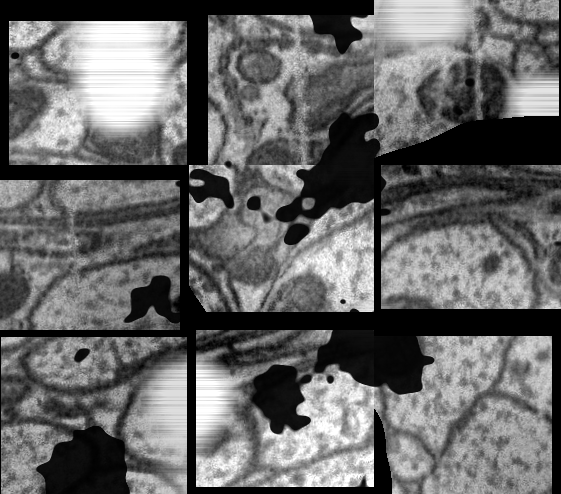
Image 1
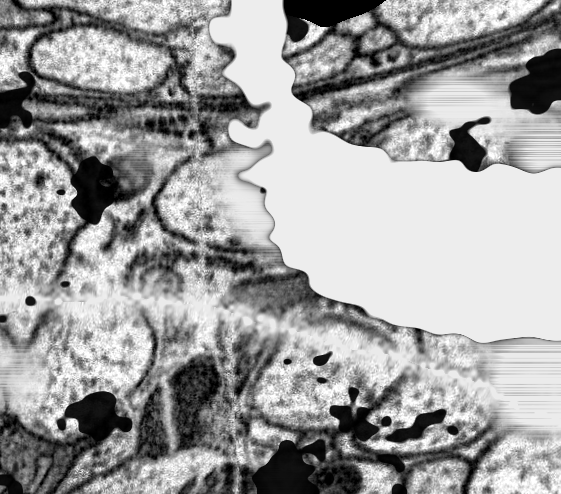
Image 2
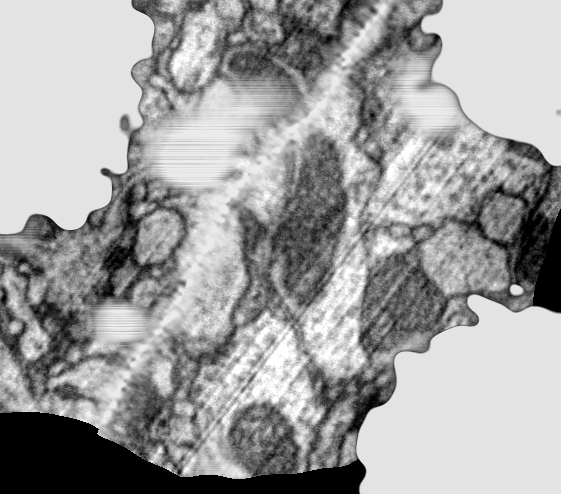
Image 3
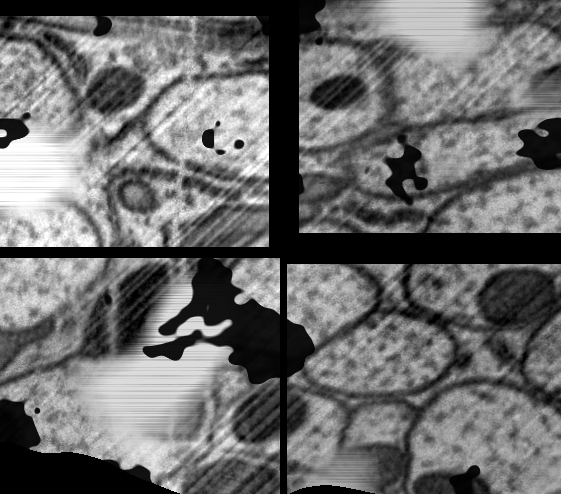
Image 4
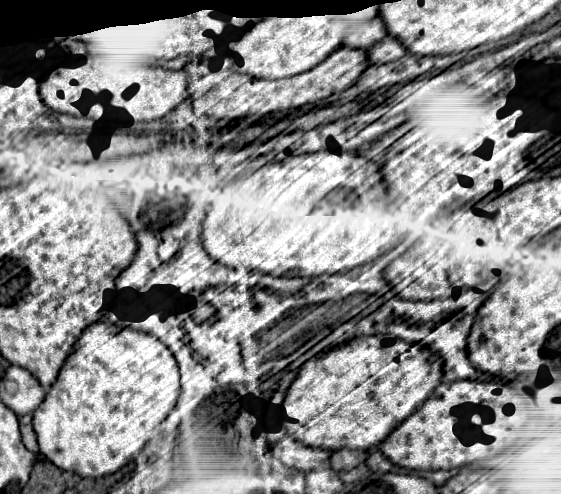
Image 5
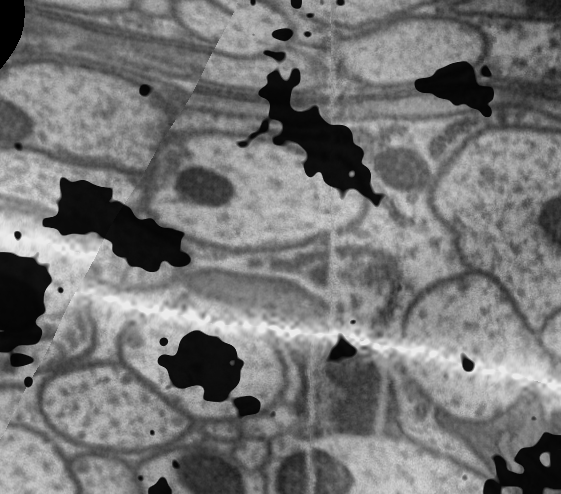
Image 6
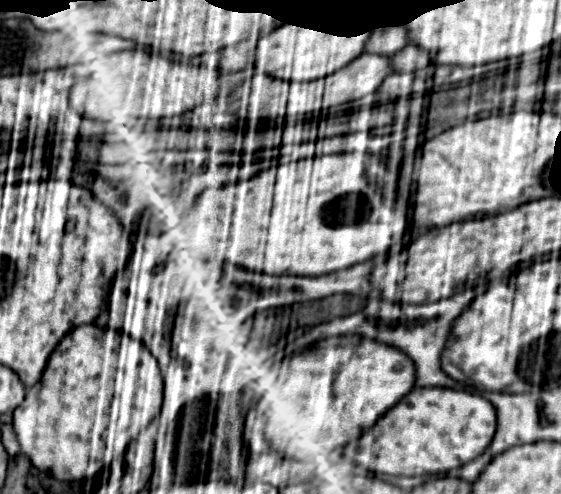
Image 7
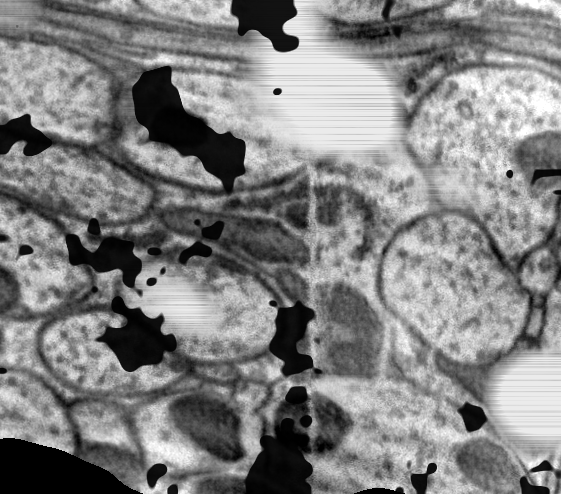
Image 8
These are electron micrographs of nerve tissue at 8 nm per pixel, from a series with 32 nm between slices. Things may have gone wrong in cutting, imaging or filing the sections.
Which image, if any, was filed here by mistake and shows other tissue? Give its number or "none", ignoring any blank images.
3

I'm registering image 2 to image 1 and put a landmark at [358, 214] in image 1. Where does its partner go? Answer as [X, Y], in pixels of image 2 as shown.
[115, 464]

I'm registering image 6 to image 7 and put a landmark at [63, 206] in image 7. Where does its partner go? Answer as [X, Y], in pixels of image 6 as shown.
[492, 153]

